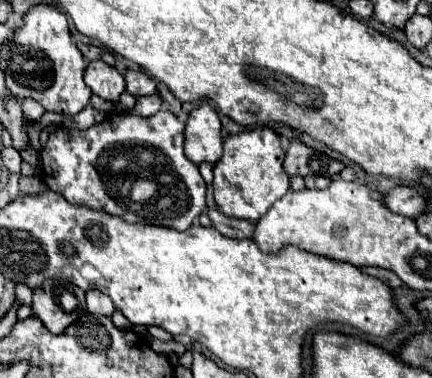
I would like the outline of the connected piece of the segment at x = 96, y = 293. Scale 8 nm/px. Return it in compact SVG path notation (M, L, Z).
M86 290L86 308L90 314L112 316L112 312L114 312L110 298L106 298L106 294L102 294L100 290Z

